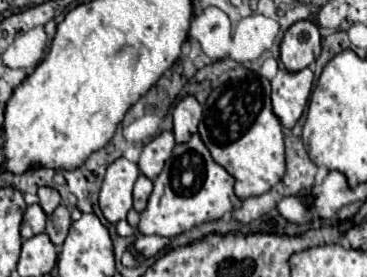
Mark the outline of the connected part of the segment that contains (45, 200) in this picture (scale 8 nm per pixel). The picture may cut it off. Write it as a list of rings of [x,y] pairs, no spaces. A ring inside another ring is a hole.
[[[43,186],[43,188],[39,188],[37,196],[39,196],[39,206],[45,210],[47,216],[53,214],[53,210],[61,204],[61,196],[59,196],[59,192],[55,192],[55,188]]]

